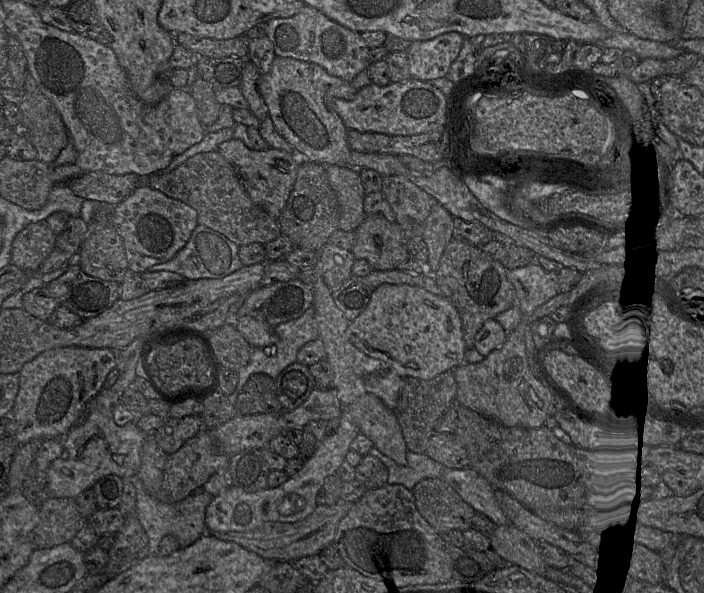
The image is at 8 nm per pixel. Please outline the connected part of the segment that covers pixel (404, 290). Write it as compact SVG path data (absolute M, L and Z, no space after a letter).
M386 283L376 287L372 292L370 301L366 308L353 321L349 323L349 326L347 328L347 336L350 342L356 348L372 358L376 358L387 363L402 378L411 376L423 380L430 380L445 371L454 370L456 367L463 364L465 360L466 344L463 337L462 321L458 309L448 299L437 296L416 285Z

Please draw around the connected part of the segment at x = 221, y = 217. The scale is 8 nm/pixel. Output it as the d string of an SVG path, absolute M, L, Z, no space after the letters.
M218 151L196 154L171 172L152 174L147 177L147 183L151 188L194 208L197 211L199 225L211 228L238 246L252 243L265 245L281 235L278 219L272 218L265 210L251 200L236 169Z

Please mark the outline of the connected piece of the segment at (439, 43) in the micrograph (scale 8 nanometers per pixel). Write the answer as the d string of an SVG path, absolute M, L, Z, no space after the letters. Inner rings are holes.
M456 31L446 32L430 40L415 40L407 49L412 78L431 82L447 75L458 57L465 37Z

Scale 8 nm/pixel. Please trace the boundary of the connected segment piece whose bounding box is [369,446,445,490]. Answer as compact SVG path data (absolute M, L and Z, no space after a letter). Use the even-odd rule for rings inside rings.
M375 446L369 450L369 454L381 460L387 467L388 484L400 484L410 490L423 479L440 477L445 468L444 465L433 460L425 453L415 453L410 450L407 451L406 465L398 465Z

